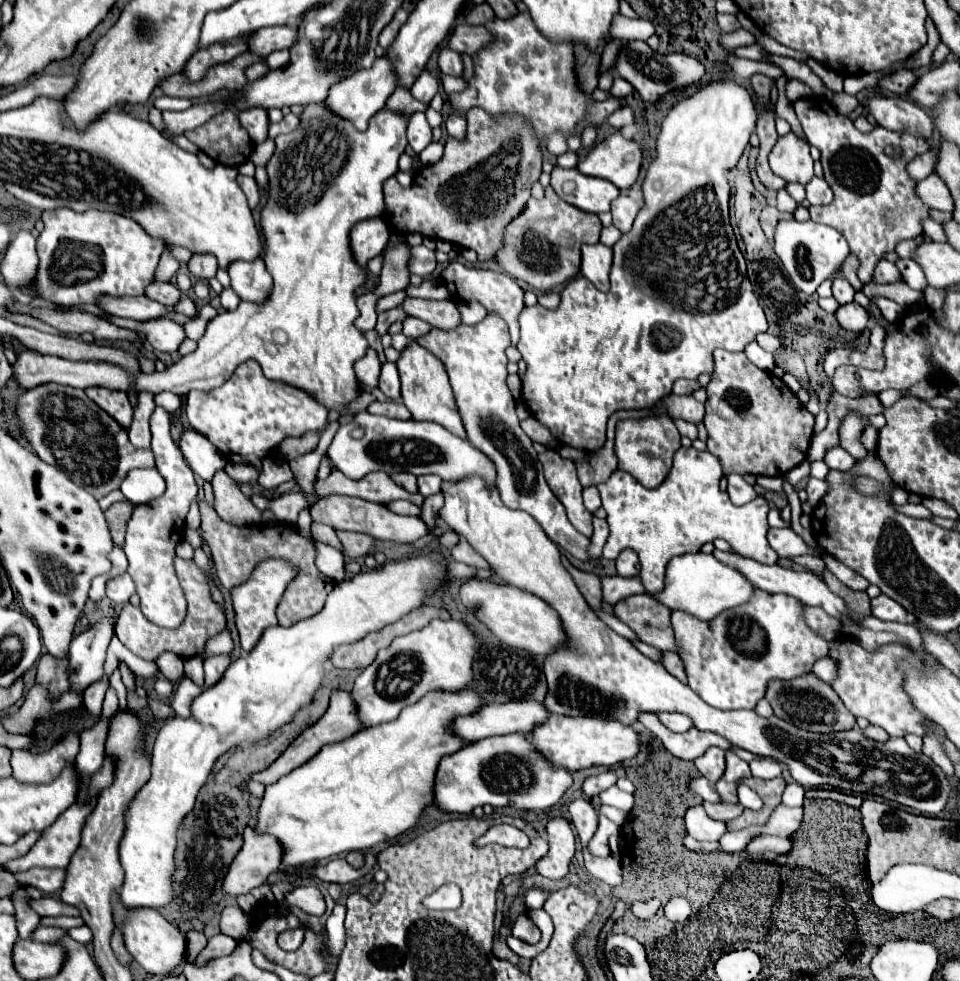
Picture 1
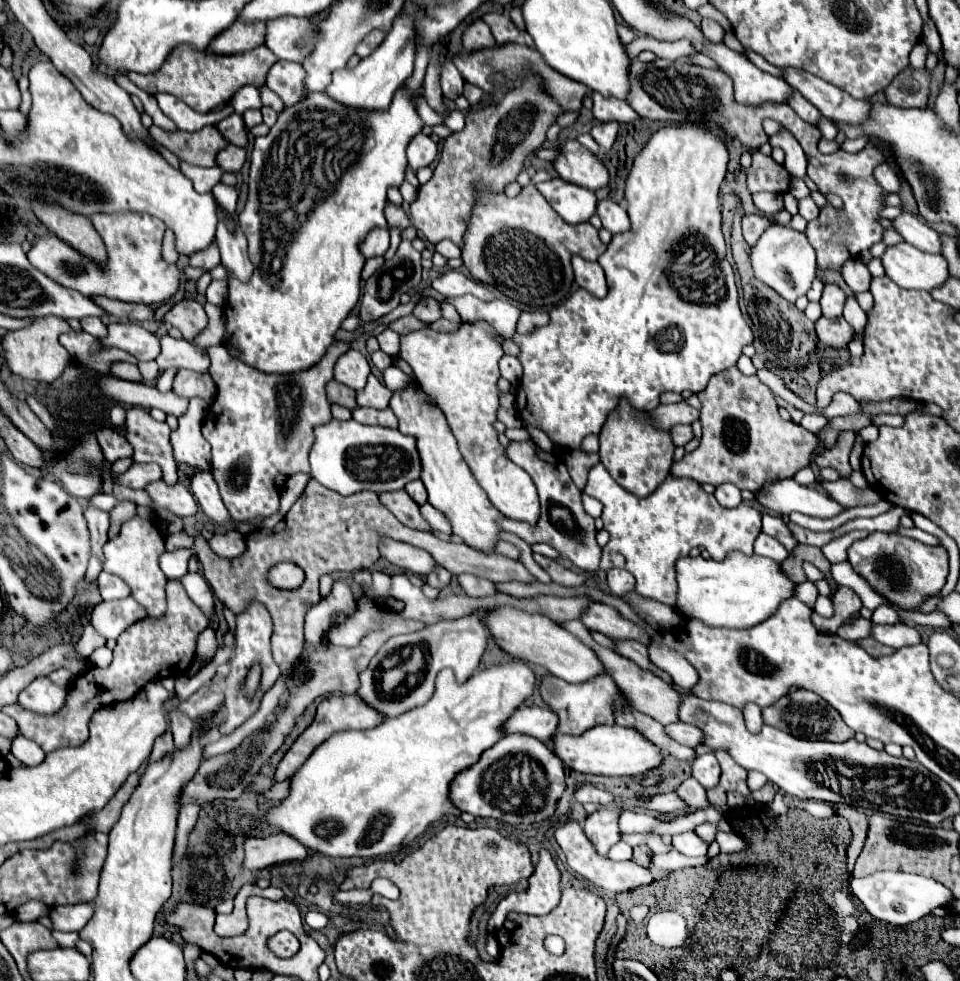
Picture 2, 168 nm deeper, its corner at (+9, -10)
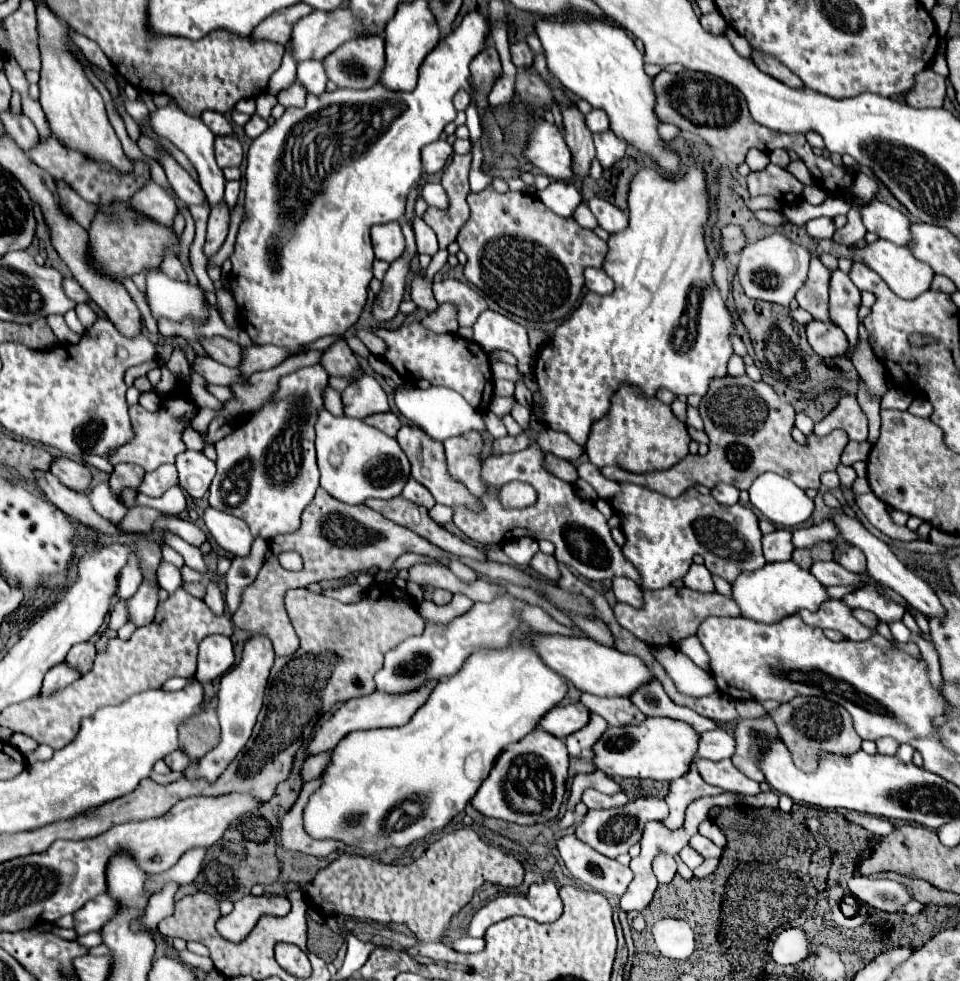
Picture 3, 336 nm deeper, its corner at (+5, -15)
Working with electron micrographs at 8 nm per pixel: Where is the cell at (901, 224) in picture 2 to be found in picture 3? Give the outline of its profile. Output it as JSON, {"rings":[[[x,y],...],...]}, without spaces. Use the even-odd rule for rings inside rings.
{"rings":[[[874,198],[860,206],[860,214],[862,214],[862,224],[868,232],[874,232],[880,238],[890,240],[898,246],[908,246],[908,222],[910,220],[902,212]]]}

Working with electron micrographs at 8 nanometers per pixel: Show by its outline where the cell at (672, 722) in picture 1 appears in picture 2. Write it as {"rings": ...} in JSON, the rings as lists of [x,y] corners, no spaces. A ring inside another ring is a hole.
{"rings":[[[670,723],[664,727],[664,731],[668,733],[668,737],[672,737],[674,741],[682,743],[682,745],[688,745],[688,747],[698,747],[702,743],[702,735],[700,735],[700,729],[696,729],[694,725],[690,723]]]}

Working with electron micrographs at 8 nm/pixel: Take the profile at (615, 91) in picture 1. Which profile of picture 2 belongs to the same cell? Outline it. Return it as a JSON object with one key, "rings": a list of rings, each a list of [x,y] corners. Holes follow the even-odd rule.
{"rings":[[[592,93],[594,99],[594,107],[592,113],[598,121],[618,121],[618,123],[632,123],[634,119],[638,119],[636,111],[622,99],[616,97],[604,97],[598,93]]]}

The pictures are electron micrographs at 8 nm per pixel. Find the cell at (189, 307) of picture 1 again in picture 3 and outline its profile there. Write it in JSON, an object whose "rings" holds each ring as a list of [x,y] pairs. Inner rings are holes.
{"rings":[[[179,348],[173,350],[166,367],[177,377],[189,376],[191,372],[185,352]]]}

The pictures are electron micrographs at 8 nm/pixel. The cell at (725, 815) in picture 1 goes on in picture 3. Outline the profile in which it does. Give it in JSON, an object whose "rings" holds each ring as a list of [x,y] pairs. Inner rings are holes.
{"rings":[[[702,834],[692,836],[690,846],[692,846],[692,848],[698,852],[698,854],[702,854],[704,858],[720,858],[720,854],[722,854],[722,848],[718,848],[718,846],[716,846],[712,840],[704,838]]]}

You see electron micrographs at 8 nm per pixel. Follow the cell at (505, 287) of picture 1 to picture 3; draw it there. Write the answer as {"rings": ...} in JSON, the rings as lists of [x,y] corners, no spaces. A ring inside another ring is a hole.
{"rings":[[[446,278],[442,282],[434,282],[434,298],[438,302],[452,302],[458,306],[458,322],[460,326],[474,326],[476,318],[480,316],[480,312],[484,312],[486,300],[472,290],[470,286]]]}

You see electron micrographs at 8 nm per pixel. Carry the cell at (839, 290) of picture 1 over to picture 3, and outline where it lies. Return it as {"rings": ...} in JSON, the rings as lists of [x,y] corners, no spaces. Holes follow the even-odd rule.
{"rings":[[[834,270],[830,280],[832,322],[844,330],[852,348],[858,344],[858,326],[860,326],[858,306],[860,306],[860,290],[854,286],[854,282],[846,272]]]}

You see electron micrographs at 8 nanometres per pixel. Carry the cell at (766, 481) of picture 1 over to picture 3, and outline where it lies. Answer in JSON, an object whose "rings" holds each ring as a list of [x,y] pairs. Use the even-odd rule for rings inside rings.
{"rings":[[[778,528],[762,538],[762,546],[764,546],[766,562],[786,562],[792,558],[794,552],[792,532],[786,528]]]}

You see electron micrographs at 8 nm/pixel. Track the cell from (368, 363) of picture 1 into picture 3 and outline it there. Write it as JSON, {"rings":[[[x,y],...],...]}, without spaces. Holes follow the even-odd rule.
{"rings":[[[338,338],[332,346],[328,346],[322,352],[320,364],[324,366],[324,370],[330,376],[354,376],[354,378],[364,376],[364,372],[360,370],[358,362],[356,362],[352,350],[348,348],[348,344],[344,342],[344,338]]]}

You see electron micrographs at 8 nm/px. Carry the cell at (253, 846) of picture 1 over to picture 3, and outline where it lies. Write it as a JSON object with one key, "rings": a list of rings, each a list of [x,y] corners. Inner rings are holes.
{"rings":[[[322,776],[306,782],[302,792],[300,792],[300,800],[282,818],[282,822],[280,822],[280,836],[282,836],[282,846],[286,850],[312,854],[312,856],[318,856],[318,858],[326,858],[332,852],[346,852],[348,850],[348,844],[344,844],[340,840],[316,840],[316,838],[308,836],[304,826],[302,826],[304,806],[308,804],[310,794],[314,794],[320,788],[320,784],[322,784]]]}

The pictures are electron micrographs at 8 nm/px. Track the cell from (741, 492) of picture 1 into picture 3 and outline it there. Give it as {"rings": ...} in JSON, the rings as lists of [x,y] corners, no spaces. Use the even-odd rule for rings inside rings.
{"rings":[[[718,482],[710,490],[710,494],[712,494],[712,498],[716,498],[724,506],[734,506],[738,502],[738,488],[734,488],[730,484],[724,484],[724,482]]]}

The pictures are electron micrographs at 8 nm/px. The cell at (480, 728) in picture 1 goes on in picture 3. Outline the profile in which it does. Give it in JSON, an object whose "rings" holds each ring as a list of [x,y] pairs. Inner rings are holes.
{"rings":[[[564,704],[564,706],[556,706],[552,708],[552,712],[548,712],[548,716],[544,716],[544,720],[540,722],[538,728],[544,728],[546,732],[552,732],[554,736],[566,738],[574,732],[578,732],[580,728],[584,728],[590,720],[590,714],[586,708],[578,706],[578,704]]]}

